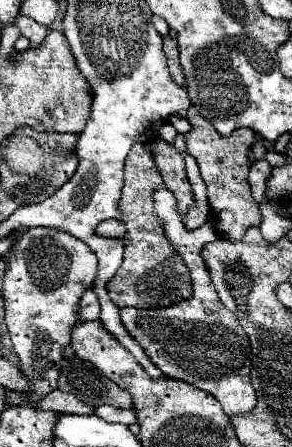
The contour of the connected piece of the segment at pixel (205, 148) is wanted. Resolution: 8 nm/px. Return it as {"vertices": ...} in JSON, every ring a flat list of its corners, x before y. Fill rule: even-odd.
{"vertices":[[191,105,187,111,187,121,191,123,191,131,185,133,185,147,191,157,195,157,201,177,209,191,209,207,215,215,215,231,221,239,239,241,249,227,257,227,261,213,259,205,251,197,251,187,247,181,247,173,251,167,249,149,255,143,255,133,249,129,235,129,231,135,221,135,213,123,205,121,203,115]]}

